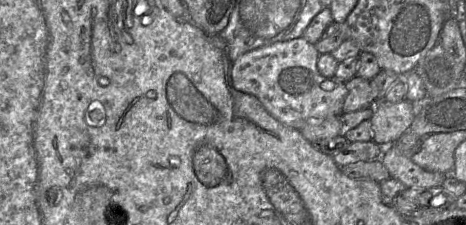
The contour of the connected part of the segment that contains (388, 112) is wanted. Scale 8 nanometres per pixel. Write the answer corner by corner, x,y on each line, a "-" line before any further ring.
406,98
398,103
376,102
370,119
372,140
382,147
392,145
414,119
413,105

